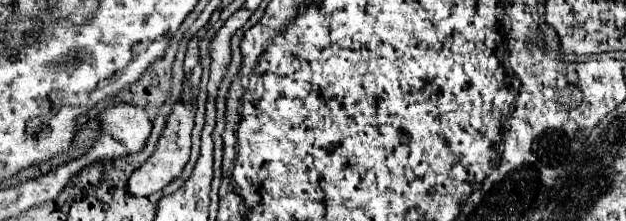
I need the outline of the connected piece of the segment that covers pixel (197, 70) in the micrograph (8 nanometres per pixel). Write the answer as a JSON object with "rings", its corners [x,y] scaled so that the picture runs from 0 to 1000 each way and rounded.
{"rings":[[[305,186],[305,213],[299,213],[299,249],[296,249],[296,376],[292,376],[292,439],[289,457],[283,457],[276,511],[267,538],[267,584],[260,593],[248,692],[209,792],[206,810],[206,864],[212,882],[222,891],[235,891],[244,882],[251,864],[257,864],[260,846],[267,846],[273,819],[280,819],[292,756],[302,729],[302,692],[305,692],[305,584],[308,584],[308,529],[312,529],[312,493],[315,493],[315,421],[318,421],[318,357],[324,339],[324,303],[318,285],[318,186]]]}

